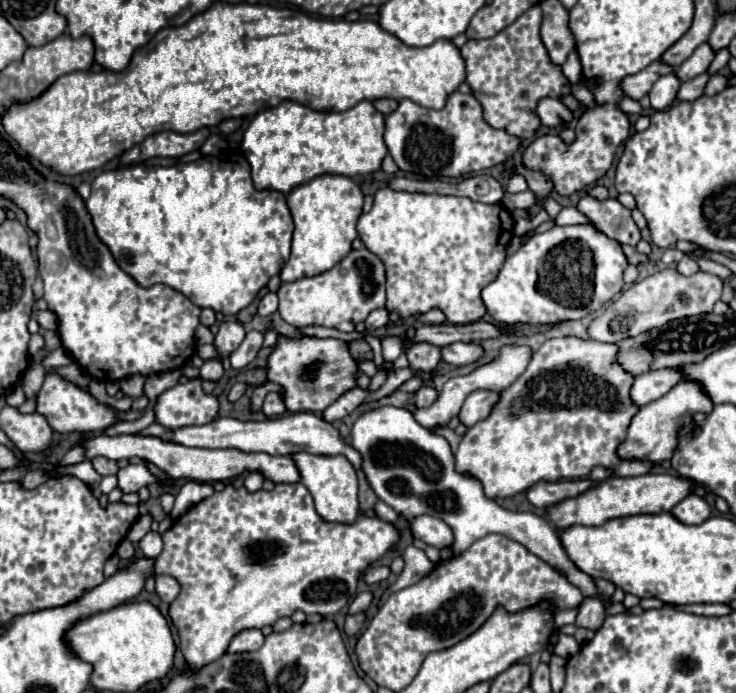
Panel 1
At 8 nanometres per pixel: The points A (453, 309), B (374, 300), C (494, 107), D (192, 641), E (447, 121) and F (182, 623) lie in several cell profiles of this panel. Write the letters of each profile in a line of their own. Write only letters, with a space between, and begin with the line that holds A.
A
B
C
D F
E

